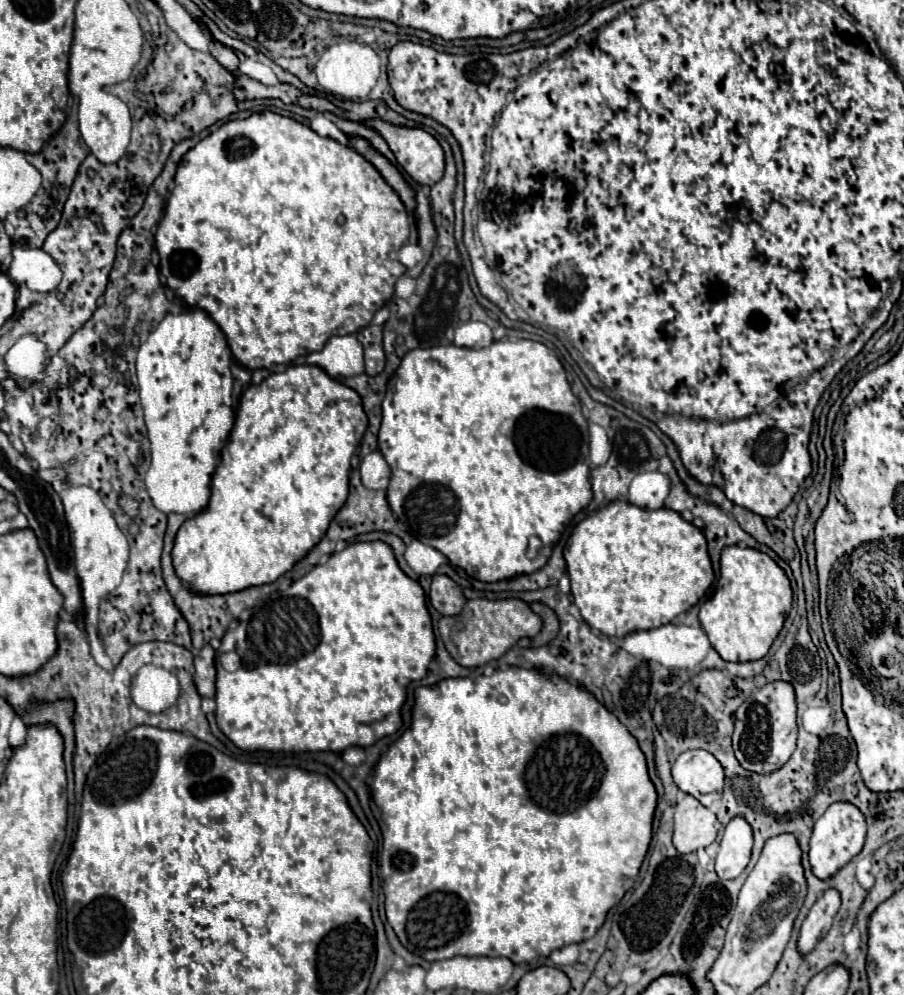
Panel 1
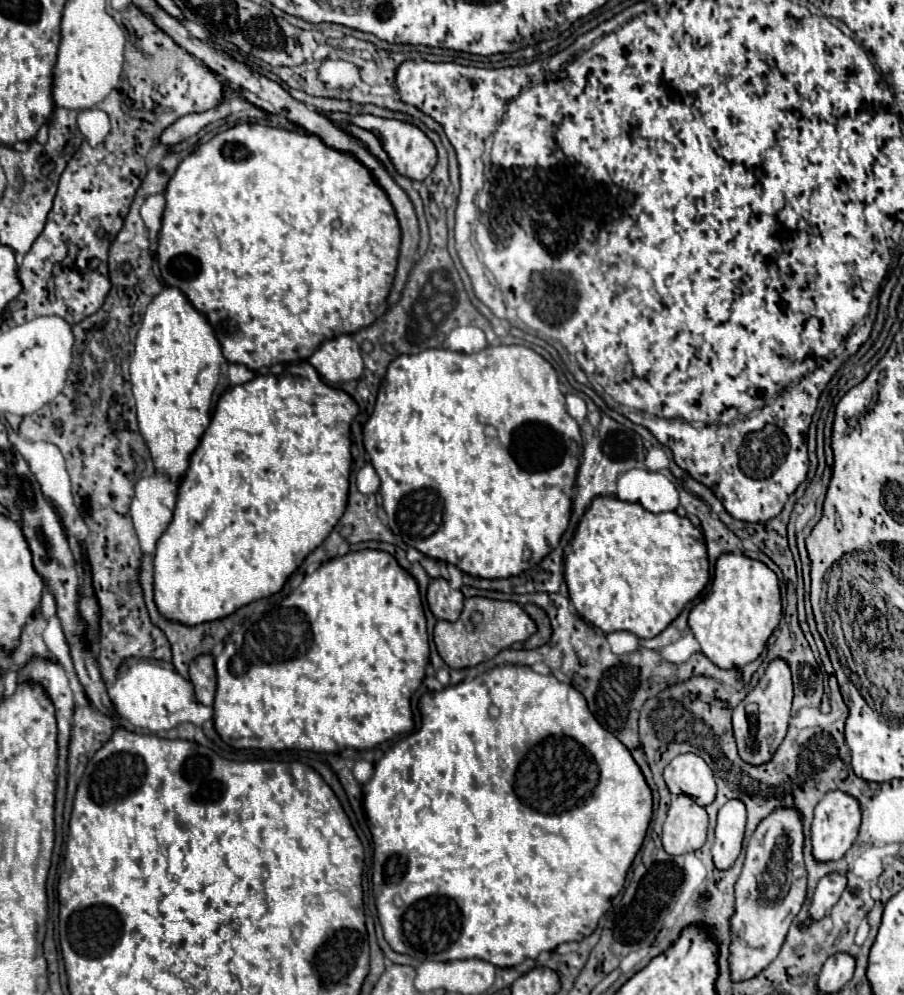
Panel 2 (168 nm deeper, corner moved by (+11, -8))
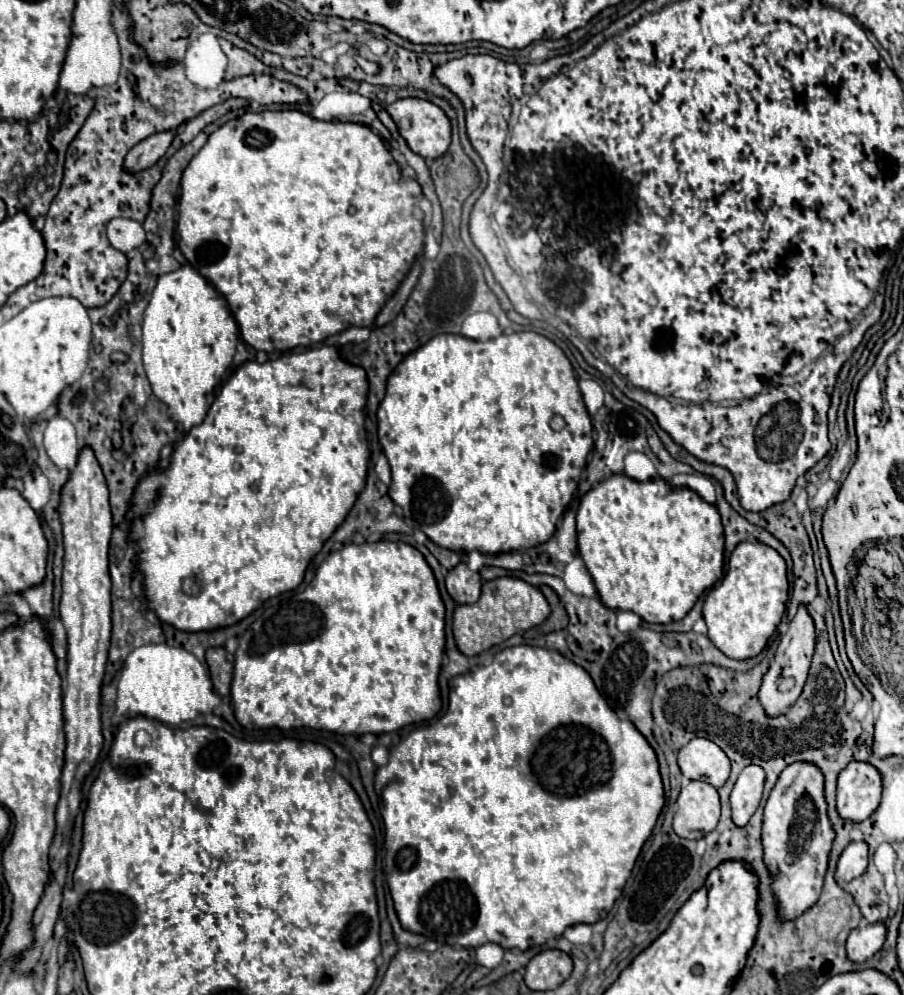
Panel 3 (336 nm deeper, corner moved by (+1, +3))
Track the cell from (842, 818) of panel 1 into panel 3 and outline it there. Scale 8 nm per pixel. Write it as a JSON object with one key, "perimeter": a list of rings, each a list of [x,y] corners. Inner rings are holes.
{"perimeter":[[[851,762],[837,780],[837,814],[849,822],[867,820],[881,800],[881,776],[877,768]]]}

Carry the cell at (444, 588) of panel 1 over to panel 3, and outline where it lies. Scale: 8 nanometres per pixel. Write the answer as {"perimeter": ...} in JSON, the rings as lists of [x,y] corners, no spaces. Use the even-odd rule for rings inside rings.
{"perimeter":[[[463,562],[449,570],[449,574],[445,576],[447,592],[457,604],[475,604],[481,594],[481,584],[483,580],[479,572],[471,572]]]}

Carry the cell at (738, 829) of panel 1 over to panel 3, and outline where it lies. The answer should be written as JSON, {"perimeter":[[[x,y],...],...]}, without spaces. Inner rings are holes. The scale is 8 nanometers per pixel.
{"perimeter":[[[751,764],[747,766],[737,782],[735,788],[731,792],[731,818],[733,824],[743,828],[749,818],[755,814],[759,802],[761,802],[761,794],[763,794],[763,782],[765,782],[765,772],[763,768]]]}

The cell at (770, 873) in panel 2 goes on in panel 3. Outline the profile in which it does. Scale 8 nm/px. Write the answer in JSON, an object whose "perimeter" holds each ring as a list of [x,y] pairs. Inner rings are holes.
{"perimeter":[[[795,762],[787,766],[769,794],[761,828],[763,862],[773,876],[771,892],[779,920],[795,920],[817,902],[829,862],[831,840],[833,830],[823,798],[823,774],[813,764]]]}

